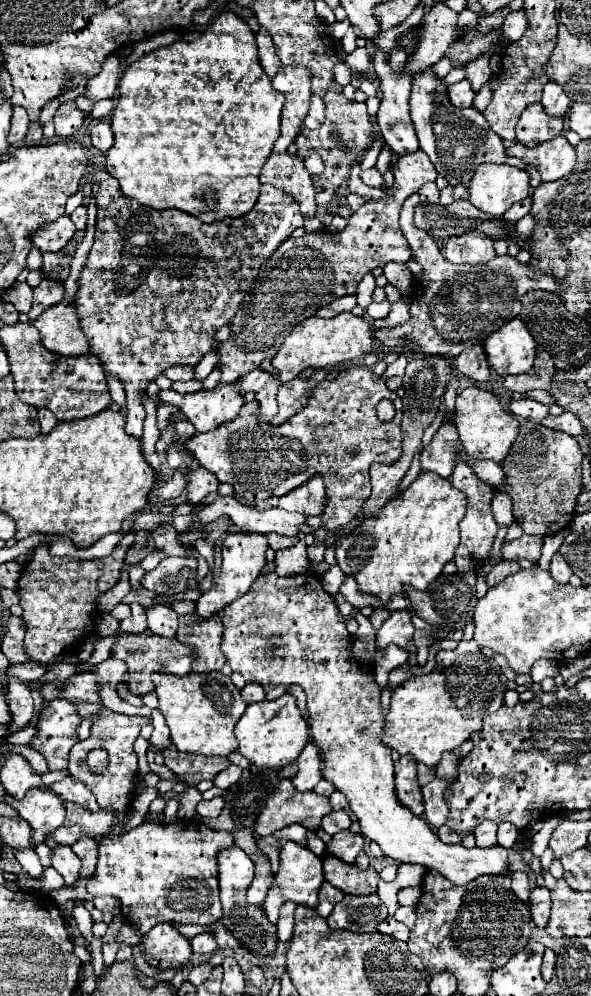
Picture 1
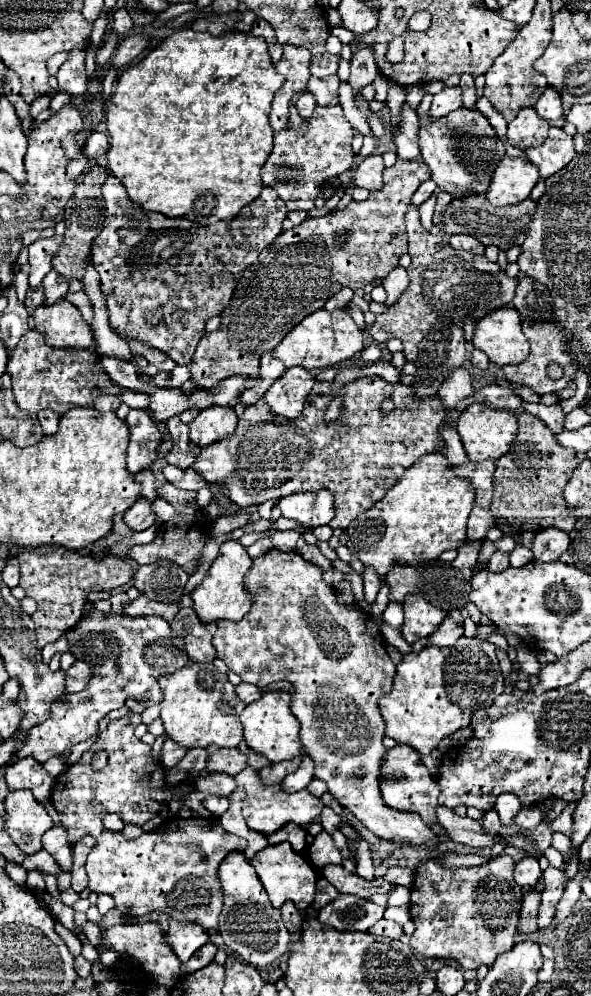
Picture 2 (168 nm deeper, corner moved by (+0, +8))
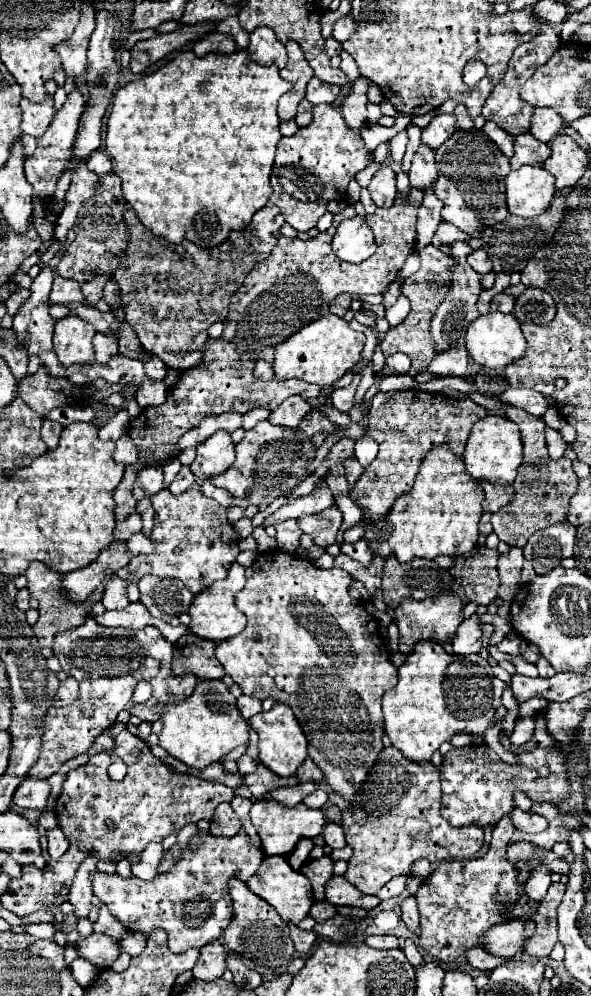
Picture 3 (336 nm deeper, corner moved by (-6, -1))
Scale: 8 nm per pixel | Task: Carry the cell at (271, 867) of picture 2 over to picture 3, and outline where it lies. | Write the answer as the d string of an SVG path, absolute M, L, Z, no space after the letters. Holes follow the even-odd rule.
M273 855L273 857L265 857L259 871L247 881L247 887L259 895L261 899L265 899L269 905L273 905L273 909L281 915L281 919L285 923L299 923L309 915L309 909L313 905L313 887L311 881L301 873L295 871L285 857L281 855Z

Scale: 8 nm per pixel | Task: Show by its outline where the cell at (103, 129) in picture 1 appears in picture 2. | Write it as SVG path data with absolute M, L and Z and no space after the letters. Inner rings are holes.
M93 132L91 134L91 138L89 138L89 142L87 142L87 148L85 148L85 156L87 158L99 158L99 156L103 156L105 152L107 152L107 148L109 148L109 138L107 138L107 134L103 134L103 132Z

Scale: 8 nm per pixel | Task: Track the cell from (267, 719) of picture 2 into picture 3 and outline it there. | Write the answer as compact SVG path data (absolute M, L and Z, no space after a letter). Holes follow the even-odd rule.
M275 703L271 711L261 711L249 719L249 725L259 735L259 761L279 777L291 777L307 757L307 739L299 721L287 703Z

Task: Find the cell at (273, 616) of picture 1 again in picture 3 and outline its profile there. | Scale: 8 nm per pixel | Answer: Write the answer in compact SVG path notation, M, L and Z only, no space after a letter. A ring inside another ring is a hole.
M277 549L261 553L253 565L253 575L235 599L239 611L247 617L247 627L241 635L217 643L215 655L245 695L261 701L273 697L293 707L309 741L309 757L323 771L323 783L353 803L355 791L365 783L377 755L383 751L381 697L397 685L397 667L389 659L377 621L365 611L361 601L349 595L349 585L351 575L343 569L321 569L309 559L285 555Z

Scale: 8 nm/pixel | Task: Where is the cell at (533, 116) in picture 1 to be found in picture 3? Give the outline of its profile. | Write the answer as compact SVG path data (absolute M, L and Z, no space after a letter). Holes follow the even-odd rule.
M529 131L515 137L515 155L511 157L511 169L521 165L541 165L551 155L547 143L537 141Z

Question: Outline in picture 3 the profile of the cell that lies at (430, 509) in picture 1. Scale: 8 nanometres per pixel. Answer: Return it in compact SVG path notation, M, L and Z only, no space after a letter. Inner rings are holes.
M435 447L425 455L421 471L409 493L401 495L391 507L385 525L391 531L383 531L375 525L367 527L363 539L369 539L369 549L373 557L387 559L395 555L399 563L409 563L409 559L423 557L435 559L439 555L463 555L477 545L477 523L481 519L481 503L485 495L477 481L467 475L463 459L453 455L449 447Z

